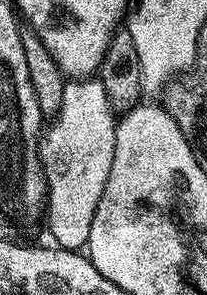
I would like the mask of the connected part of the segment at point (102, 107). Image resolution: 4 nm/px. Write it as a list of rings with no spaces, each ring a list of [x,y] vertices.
[[[78,77],[67,82],[63,104],[50,124],[45,128],[38,144],[38,156],[42,159],[42,171],[46,174],[48,186],[44,223],[45,226],[50,226],[50,235],[54,238],[51,240],[62,250],[81,252],[90,242],[92,217],[100,205],[100,193],[104,193],[104,185],[108,181],[114,160],[116,112],[108,101],[108,93],[101,78]]]

